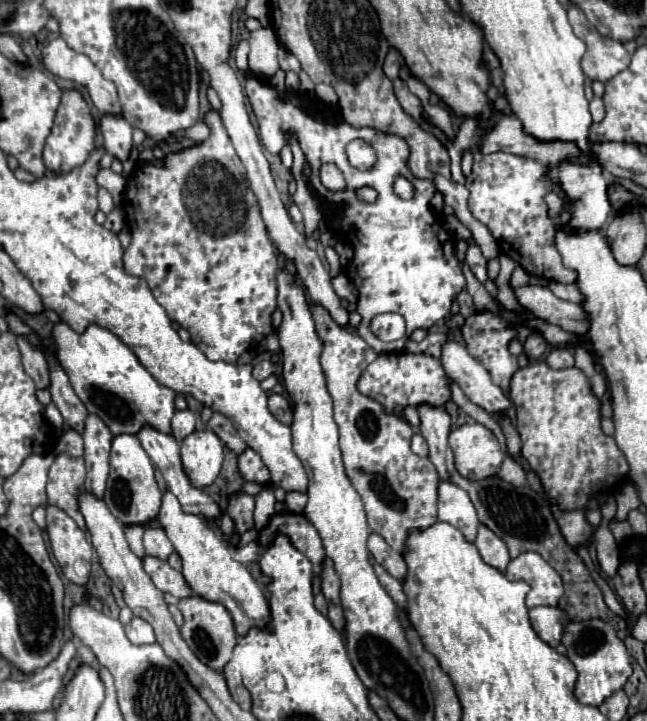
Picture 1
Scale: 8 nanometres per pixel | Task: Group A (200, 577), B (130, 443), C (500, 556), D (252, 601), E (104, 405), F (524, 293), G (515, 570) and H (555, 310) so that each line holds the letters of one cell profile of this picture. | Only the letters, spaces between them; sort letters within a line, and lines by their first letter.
A D
B
C
E
F H
G

